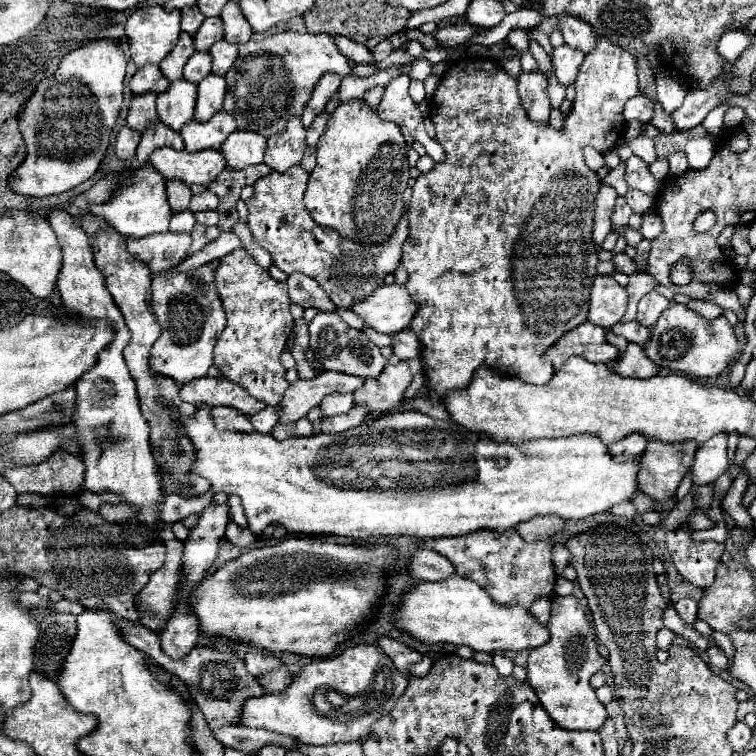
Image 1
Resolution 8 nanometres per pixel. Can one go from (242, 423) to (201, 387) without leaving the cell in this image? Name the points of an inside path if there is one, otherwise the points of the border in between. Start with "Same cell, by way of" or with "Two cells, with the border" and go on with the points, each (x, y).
Two cells, with the border (211, 409), (218, 406), (230, 407), (234, 408), (234, 410), (239, 410), (244, 416), (250, 417)

